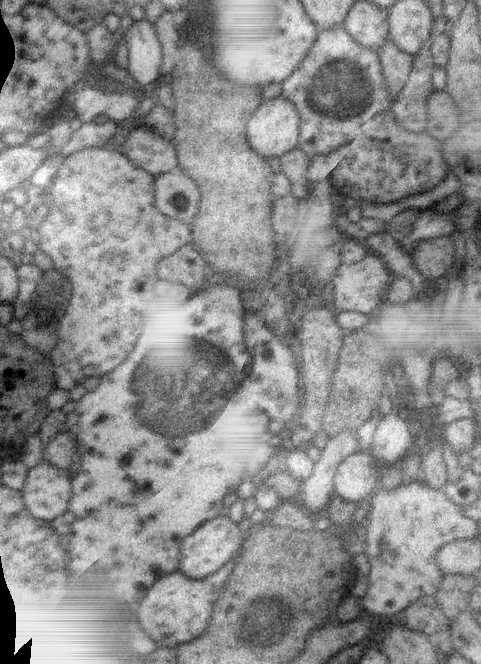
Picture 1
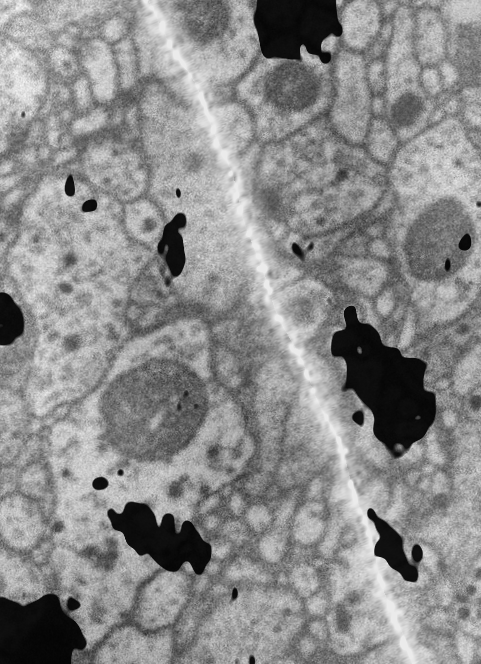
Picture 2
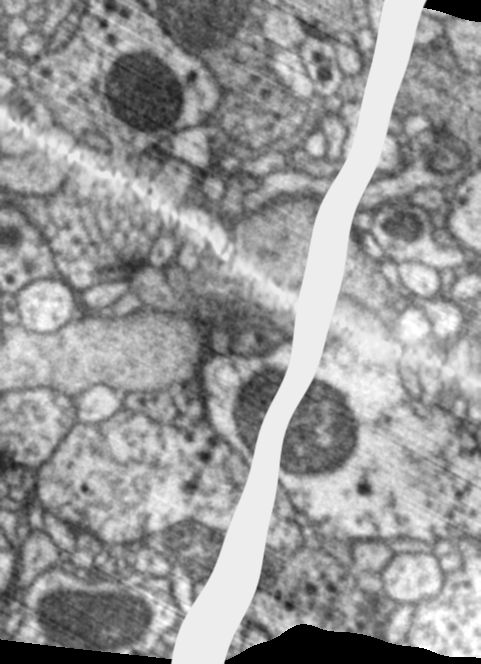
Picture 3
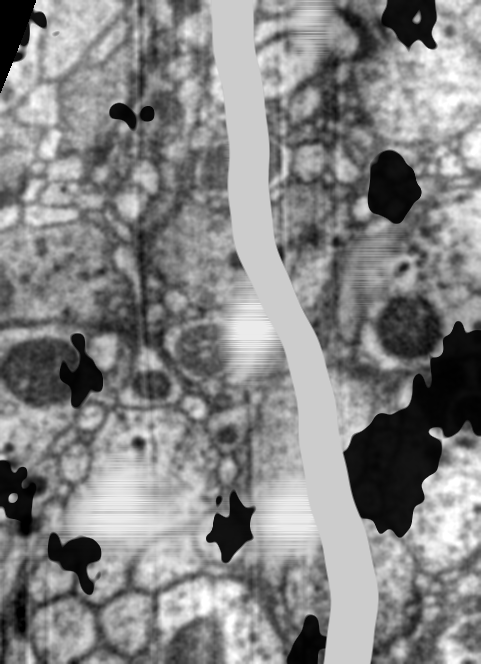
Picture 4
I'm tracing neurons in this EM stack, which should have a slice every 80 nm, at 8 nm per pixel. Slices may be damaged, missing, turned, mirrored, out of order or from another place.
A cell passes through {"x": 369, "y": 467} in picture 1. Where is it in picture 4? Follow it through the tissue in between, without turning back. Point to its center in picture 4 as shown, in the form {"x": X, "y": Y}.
{"x": 310, "y": 159}

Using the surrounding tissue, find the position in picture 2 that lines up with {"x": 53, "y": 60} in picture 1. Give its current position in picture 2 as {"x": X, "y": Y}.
{"x": 17, "y": 85}

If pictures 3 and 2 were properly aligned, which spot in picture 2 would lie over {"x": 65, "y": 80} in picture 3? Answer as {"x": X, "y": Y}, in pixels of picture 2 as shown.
{"x": 442, "y": 152}

